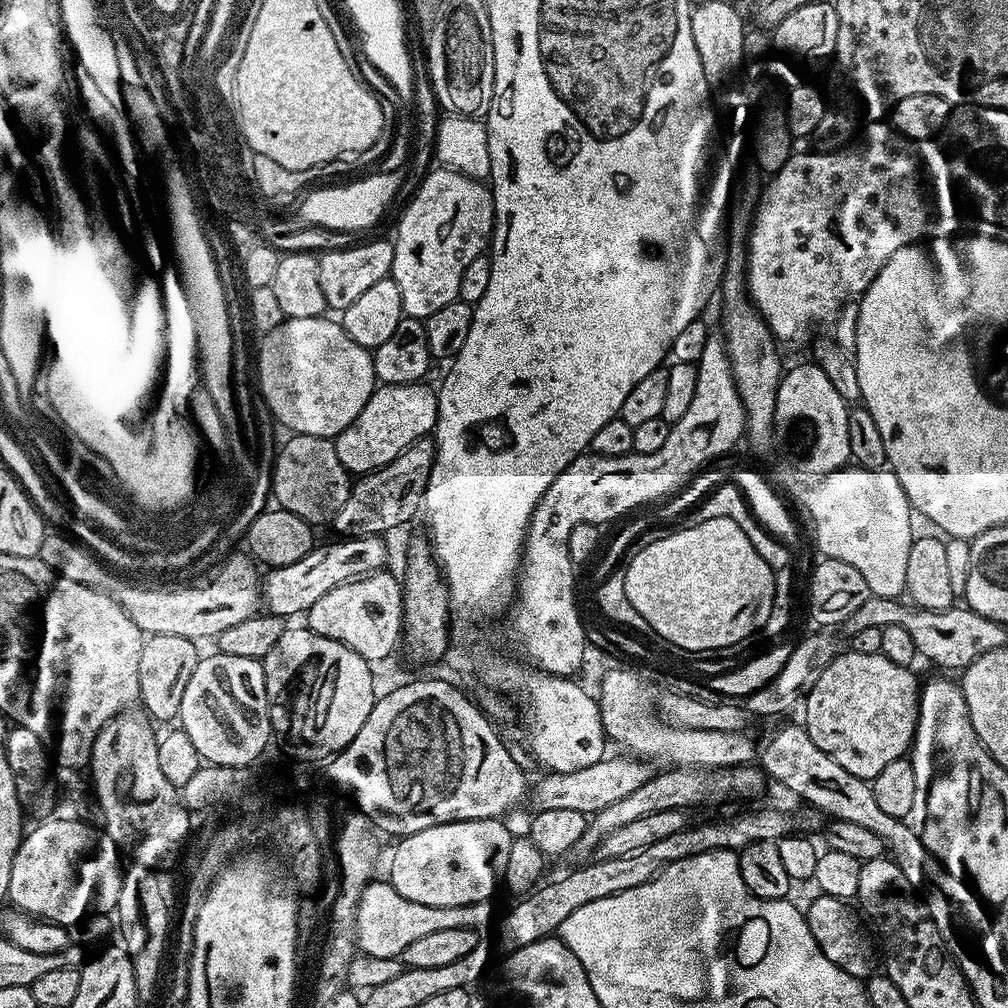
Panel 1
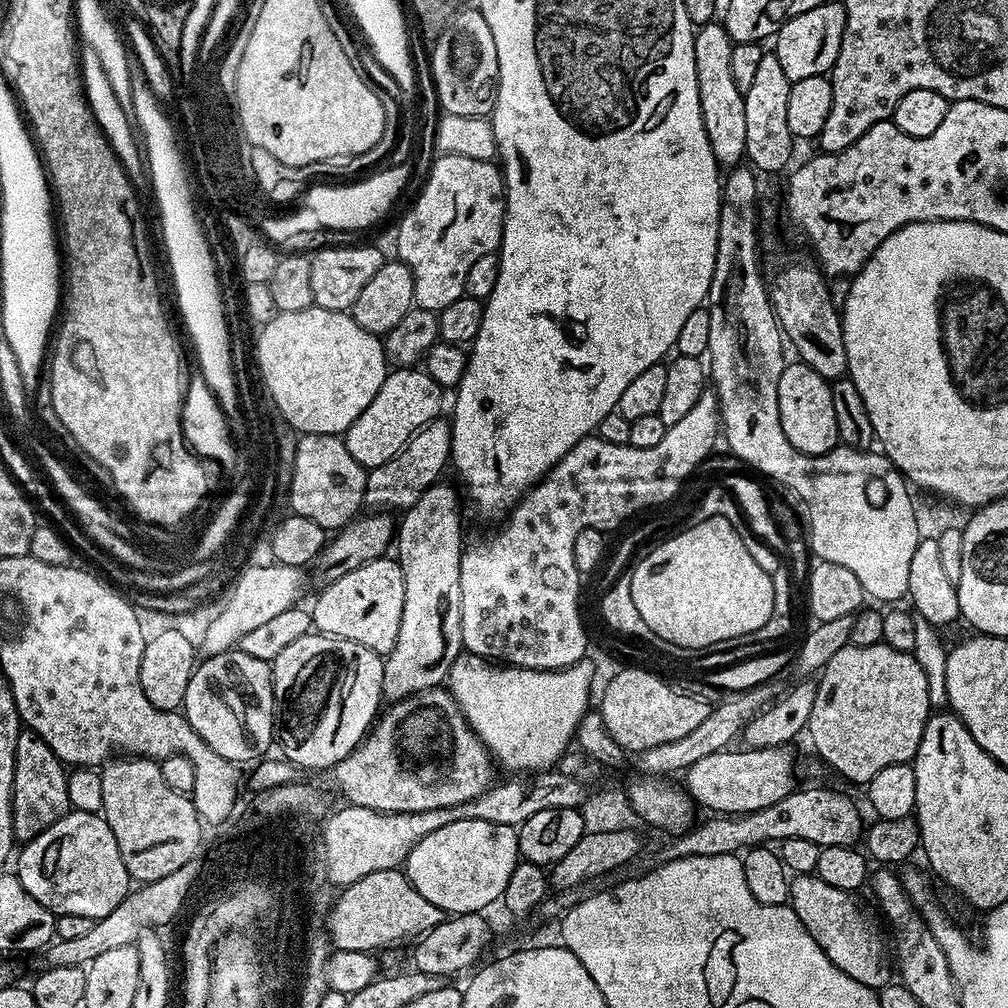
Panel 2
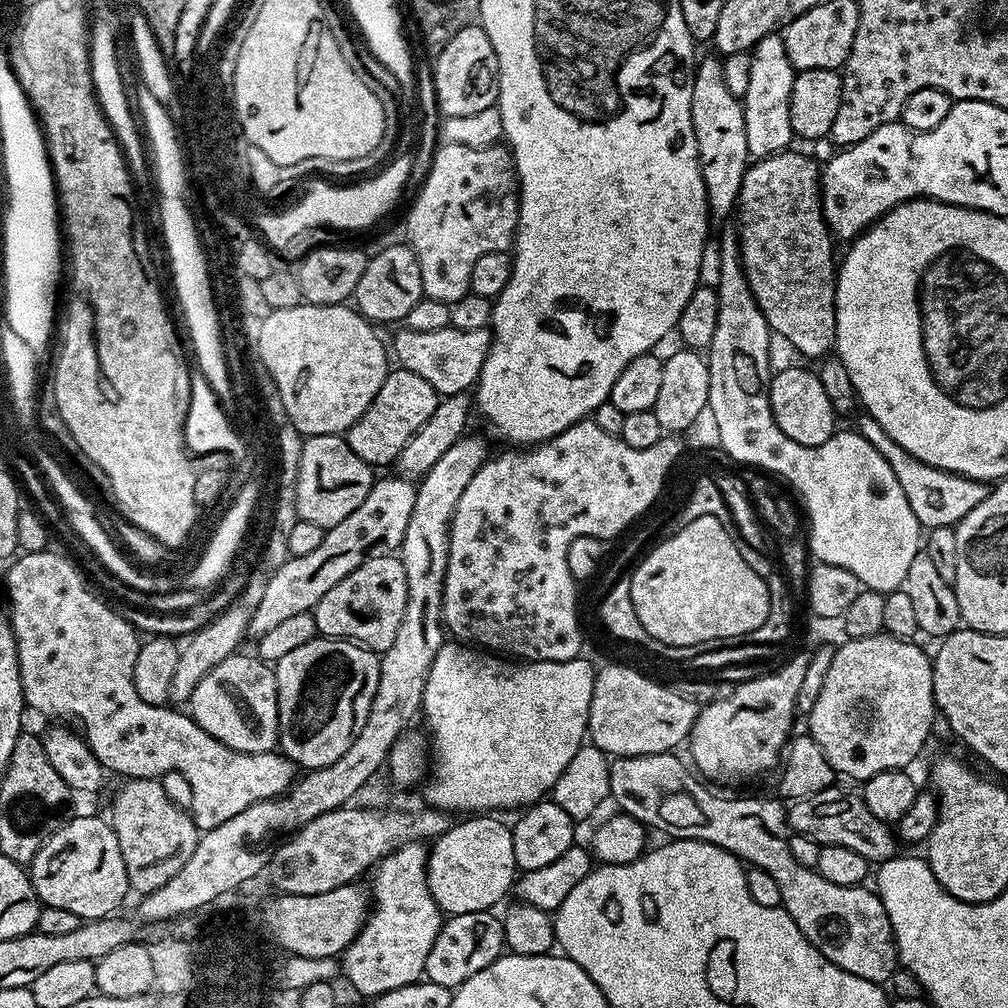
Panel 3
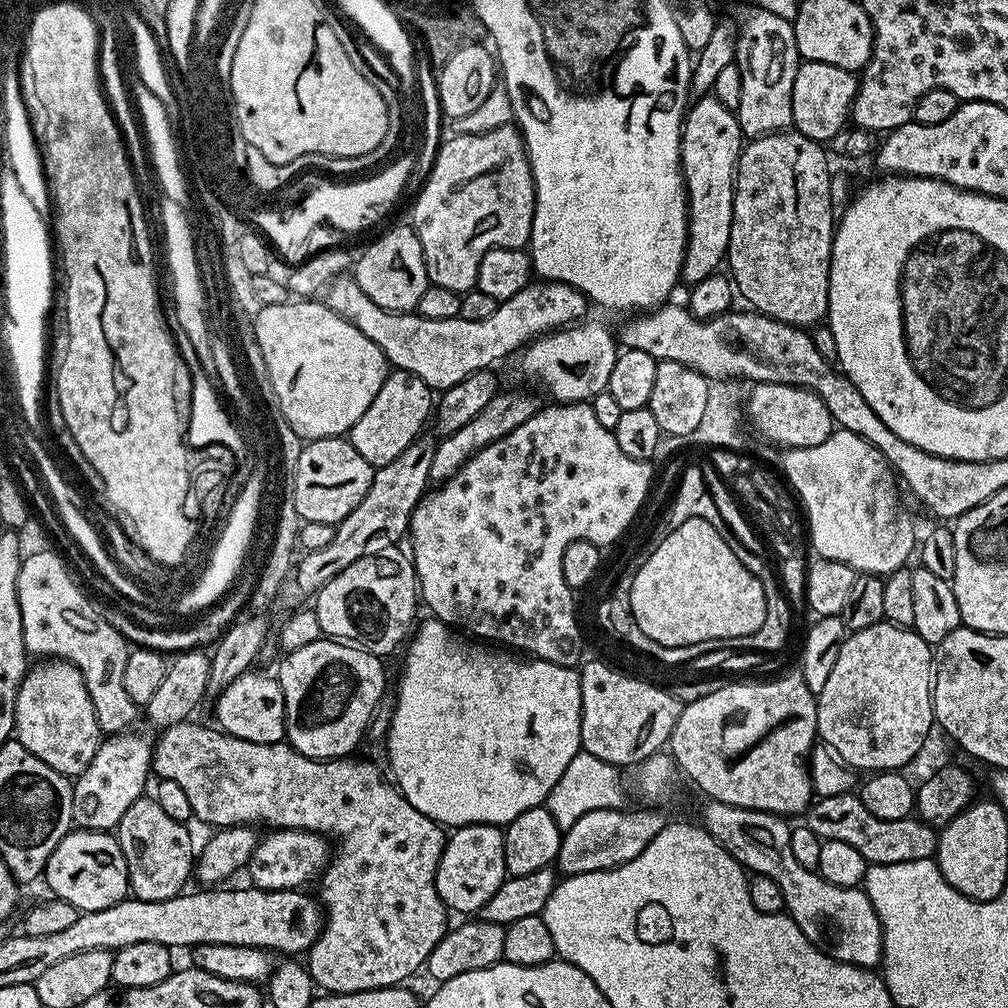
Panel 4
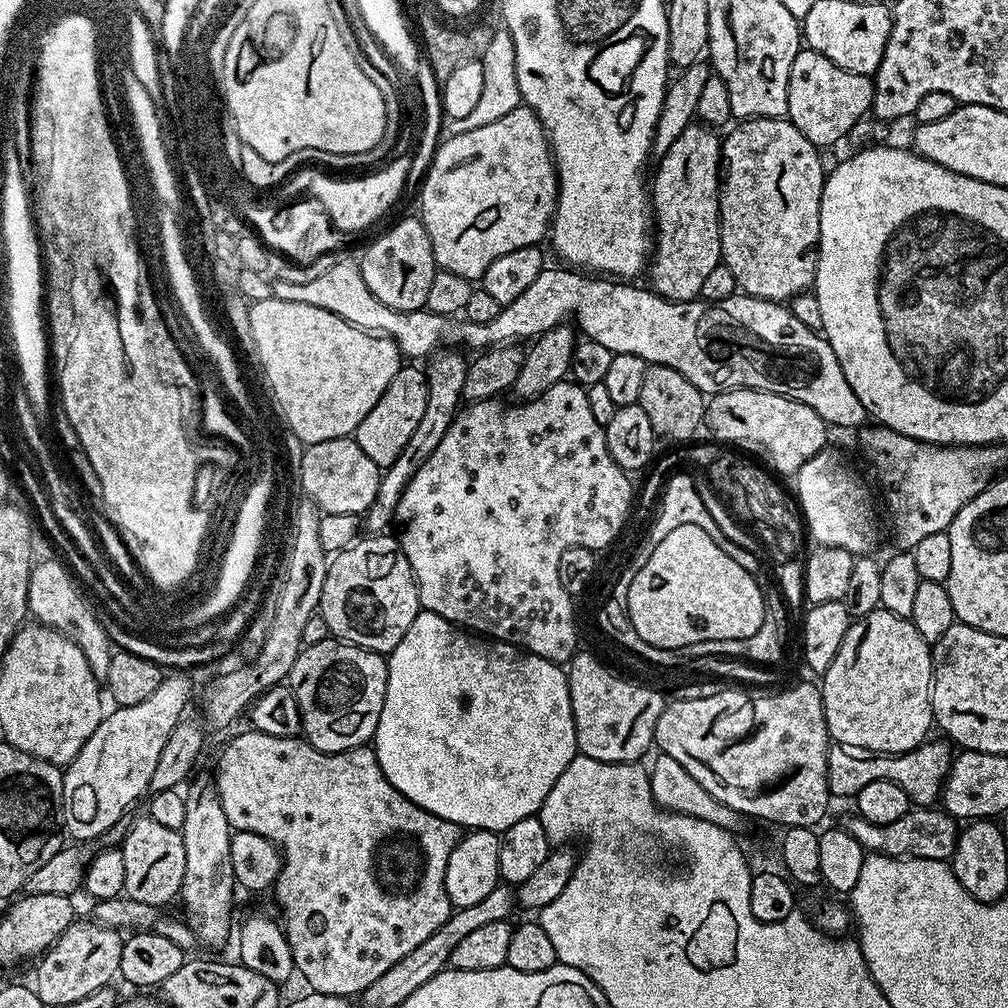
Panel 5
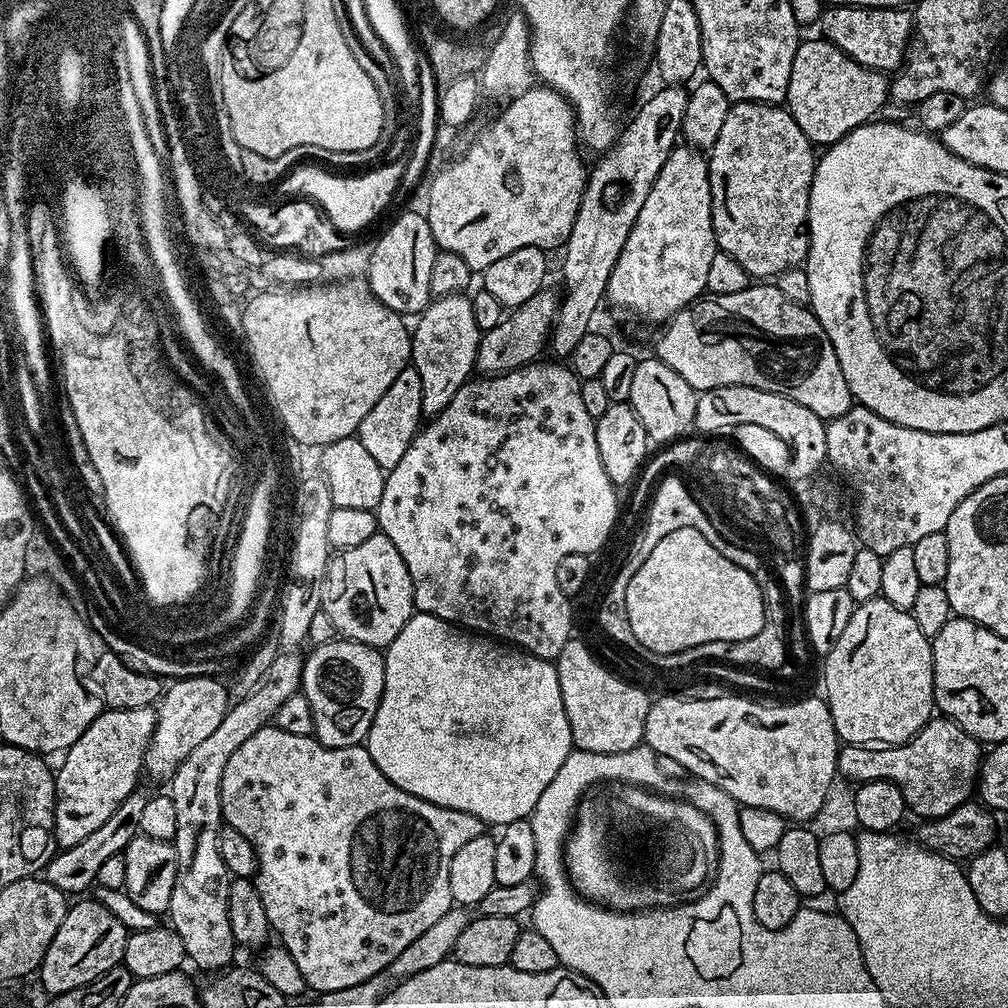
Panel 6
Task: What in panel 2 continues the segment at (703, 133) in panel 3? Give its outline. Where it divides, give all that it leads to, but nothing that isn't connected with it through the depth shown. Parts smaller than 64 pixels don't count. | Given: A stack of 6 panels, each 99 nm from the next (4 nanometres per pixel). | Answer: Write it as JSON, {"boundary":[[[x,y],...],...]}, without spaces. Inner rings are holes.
{"boundary":[[[723,23],[701,24],[694,32],[694,70],[698,74],[698,98],[702,106],[702,122],[710,138],[710,146],[721,166],[736,166],[745,159],[746,106],[744,93],[734,86],[730,68],[733,41]]]}

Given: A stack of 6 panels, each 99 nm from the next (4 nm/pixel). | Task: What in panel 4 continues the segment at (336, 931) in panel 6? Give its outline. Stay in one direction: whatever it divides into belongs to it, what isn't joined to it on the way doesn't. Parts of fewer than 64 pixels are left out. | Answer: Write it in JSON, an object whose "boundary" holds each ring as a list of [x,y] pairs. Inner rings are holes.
{"boundary":[[[185,722],[183,724],[172,724],[169,728],[163,729],[159,733],[160,737],[154,740],[152,749],[152,772],[161,780],[178,782],[182,786],[182,791],[186,793],[186,798],[190,798],[192,815],[204,824],[213,824],[213,829],[234,828],[237,826],[261,826],[269,824],[267,827],[272,830],[282,828],[297,828],[303,832],[318,832],[325,838],[333,841],[340,840],[340,849],[335,849],[334,855],[329,859],[328,867],[324,869],[319,877],[320,896],[319,903],[322,905],[323,915],[326,923],[323,925],[320,937],[313,942],[311,948],[306,953],[306,967],[312,981],[317,989],[328,994],[339,994],[342,992],[365,992],[375,988],[390,988],[400,986],[405,983],[407,976],[412,976],[416,971],[423,969],[428,962],[430,950],[438,946],[438,942],[450,927],[449,909],[444,907],[442,898],[436,889],[436,871],[438,862],[444,853],[446,843],[446,832],[436,821],[426,818],[403,796],[395,783],[387,775],[380,773],[380,768],[376,764],[371,764],[368,760],[352,760],[353,758],[337,758],[334,760],[311,760],[298,750],[294,750],[287,742],[279,744],[259,744],[258,742],[246,742],[242,738],[234,738],[219,727],[203,728],[200,724]]]}

